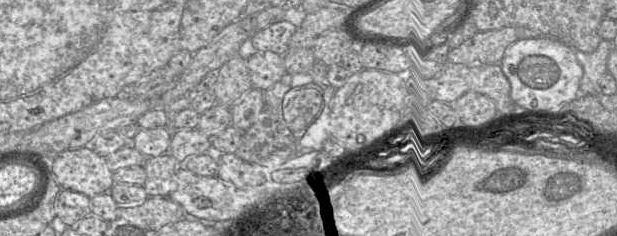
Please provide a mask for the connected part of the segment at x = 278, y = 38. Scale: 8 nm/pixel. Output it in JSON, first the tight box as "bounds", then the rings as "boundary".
{"bounds":[239,20,298,58],"boundary":[[[283,20],[256,31],[242,44],[239,56],[247,58],[255,51],[272,51],[283,56],[290,49],[291,37],[298,28],[298,20]]]}

